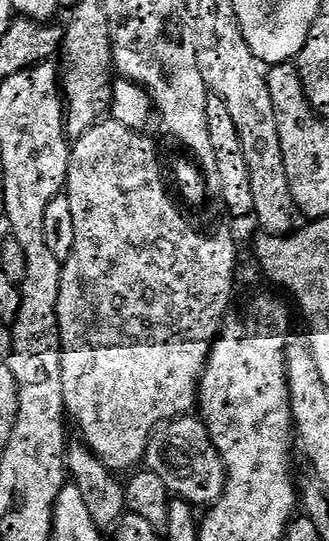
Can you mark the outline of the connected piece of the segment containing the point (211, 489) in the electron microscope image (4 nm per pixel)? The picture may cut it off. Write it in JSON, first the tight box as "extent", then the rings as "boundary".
{"extent":[146,413,228,505],"boundary":[[[192,413],[178,419],[169,419],[160,430],[153,433],[152,440],[148,443],[146,463],[151,470],[159,471],[170,481],[179,498],[187,499],[193,505],[218,502],[228,484],[228,468],[224,465],[224,458],[216,448],[208,426],[203,418]]]}

